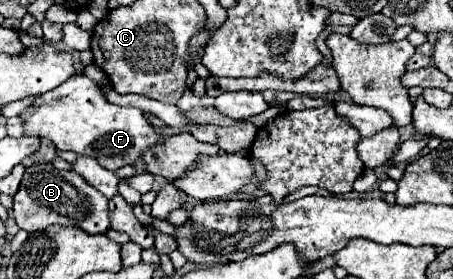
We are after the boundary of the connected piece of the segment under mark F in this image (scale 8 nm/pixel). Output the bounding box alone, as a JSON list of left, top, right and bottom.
[22,75,162,171]

